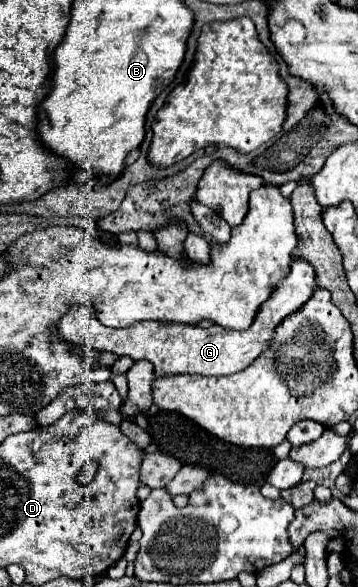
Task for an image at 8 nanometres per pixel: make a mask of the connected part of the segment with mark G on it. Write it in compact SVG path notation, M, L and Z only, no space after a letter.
M294 260L290 274L276 286L272 296L262 304L254 324L248 330L226 330L222 326L190 328L184 324L154 324L138 322L128 328L106 328L100 324L92 306L72 306L60 320L60 336L66 342L88 346L98 352L112 352L116 356L130 356L132 360L148 360L154 366L154 374L200 374L200 376L228 376L248 368L272 342L276 326L294 312L298 312L316 290L314 268L306 260Z

